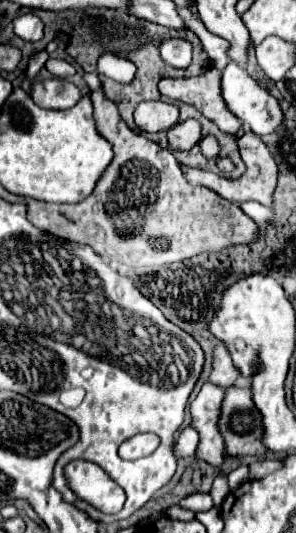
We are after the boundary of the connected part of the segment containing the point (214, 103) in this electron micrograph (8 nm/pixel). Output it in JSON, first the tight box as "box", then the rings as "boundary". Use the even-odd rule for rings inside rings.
{"box":[159,68,241,134],"boundary":[[[209,68],[195,78],[163,78],[159,92],[171,100],[193,104],[227,134],[241,130],[241,120],[227,108],[221,96],[221,72],[217,68]]]}

